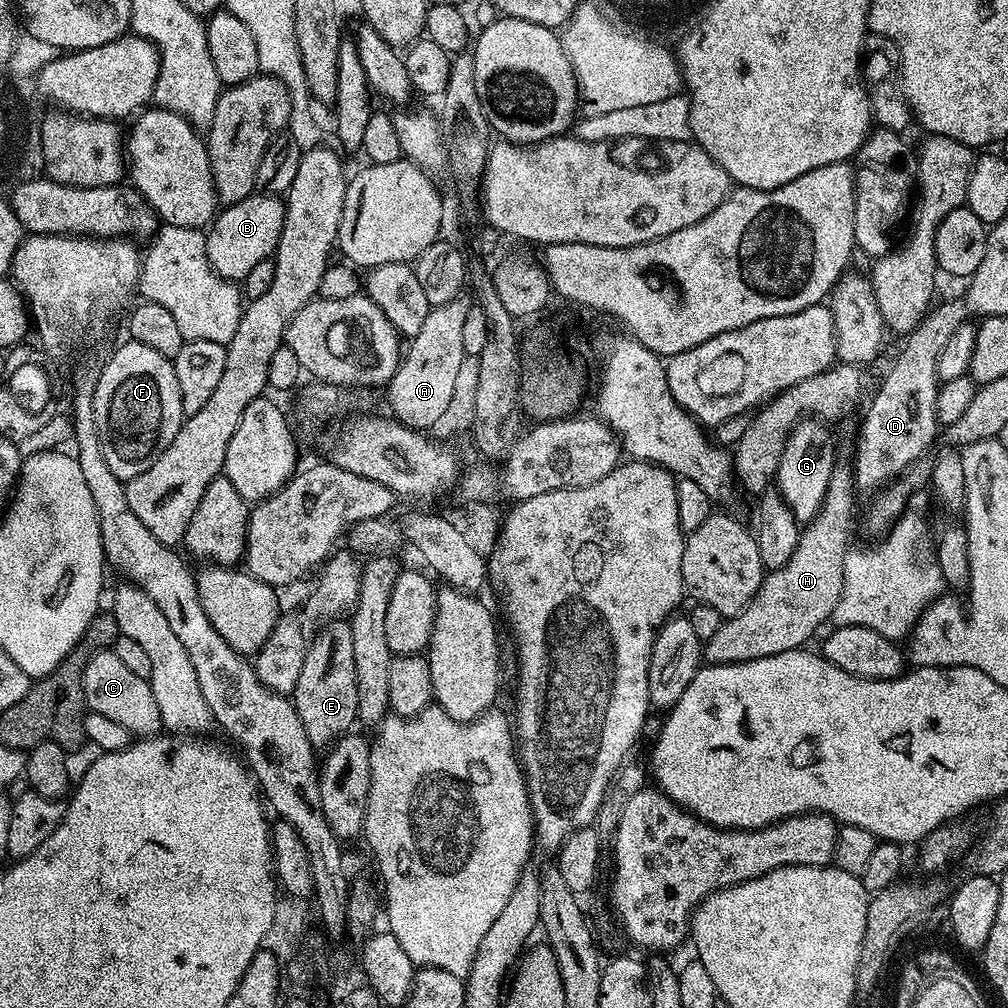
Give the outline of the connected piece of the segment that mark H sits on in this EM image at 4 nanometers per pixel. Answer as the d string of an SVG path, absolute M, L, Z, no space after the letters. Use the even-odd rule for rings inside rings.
M837 459L830 474L829 488L826 490L821 508L806 527L801 531L798 546L794 546L794 554L790 554L790 562L781 568L773 568L765 575L758 586L758 594L736 616L729 616L714 630L714 634L703 645L702 656L708 664L737 664L750 662L754 658L770 658L770 654L786 654L795 648L804 648L807 640L825 623L831 621L834 606L838 606L838 598L842 598L842 582L844 581L844 563L850 551L848 539L852 536L852 510L856 500L854 493L855 477L852 465L846 459Z

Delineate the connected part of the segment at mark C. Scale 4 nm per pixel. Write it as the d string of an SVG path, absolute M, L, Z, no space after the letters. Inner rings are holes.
M115 650L96 652L86 662L82 678L84 703L87 711L103 714L114 722L126 726L136 738L151 738L161 731L162 714L158 714L158 702L154 702L154 690L148 681L138 678L118 659Z

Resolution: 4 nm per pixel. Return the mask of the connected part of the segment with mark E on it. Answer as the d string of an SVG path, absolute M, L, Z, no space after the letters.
M341 618L325 623L308 647L306 662L302 662L302 674L298 674L298 686L290 697L306 726L306 738L313 748L327 750L349 731L358 717L358 686L354 678L354 642L350 638L351 623Z

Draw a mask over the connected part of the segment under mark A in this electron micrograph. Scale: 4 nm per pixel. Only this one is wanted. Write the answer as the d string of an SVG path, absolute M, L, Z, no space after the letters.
M461 294L445 304L437 304L426 314L426 322L418 329L418 334L407 341L400 365L396 368L391 380L386 385L388 391L388 408L395 419L408 428L417 430L432 430L436 423L443 421L447 415L450 400L455 397L455 387L462 379L460 372L466 363L464 347L462 346L462 329L466 314L474 307L471 299Z

